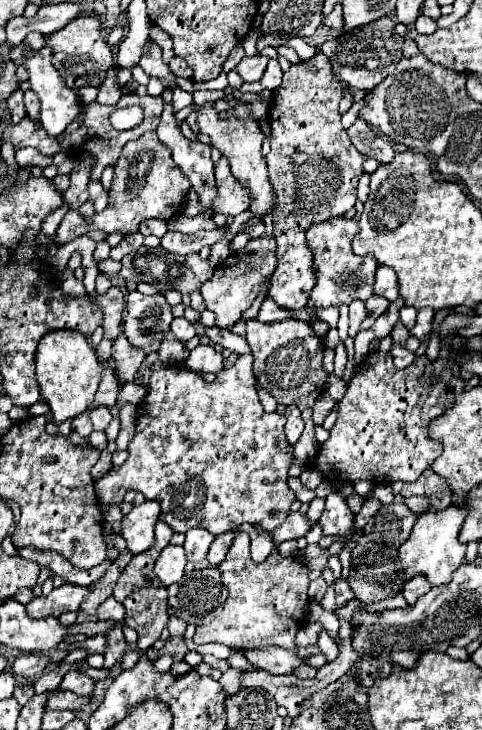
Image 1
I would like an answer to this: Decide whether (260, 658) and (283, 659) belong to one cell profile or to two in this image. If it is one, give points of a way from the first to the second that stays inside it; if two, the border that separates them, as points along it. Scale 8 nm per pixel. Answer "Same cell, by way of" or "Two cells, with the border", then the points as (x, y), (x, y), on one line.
Same cell, by way of (271, 657)

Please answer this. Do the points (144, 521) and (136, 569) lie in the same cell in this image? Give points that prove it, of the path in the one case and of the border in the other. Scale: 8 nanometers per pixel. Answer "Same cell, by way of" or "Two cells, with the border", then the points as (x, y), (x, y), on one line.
Two cells, with the border (134, 555), (142, 554), (155, 545), (154, 529), (159, 521)

